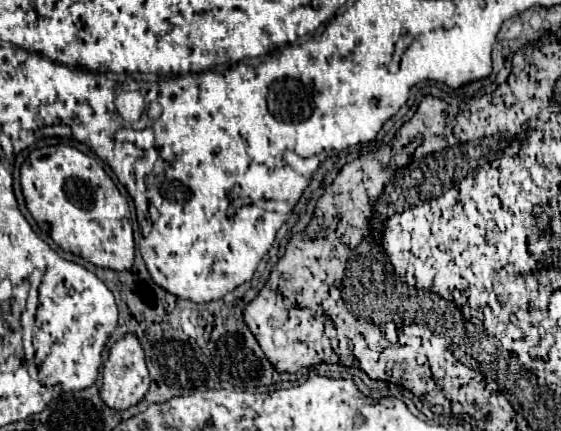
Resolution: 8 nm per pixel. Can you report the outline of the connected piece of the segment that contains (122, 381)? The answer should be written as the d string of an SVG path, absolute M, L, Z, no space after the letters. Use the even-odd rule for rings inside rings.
M127 334L123 340L115 342L111 346L109 358L103 366L103 388L101 388L101 400L115 410L127 410L129 406L135 406L137 402L141 402L141 398L147 392L147 384L149 384L149 372L145 366L145 358L143 358L143 350L139 340L133 334Z

